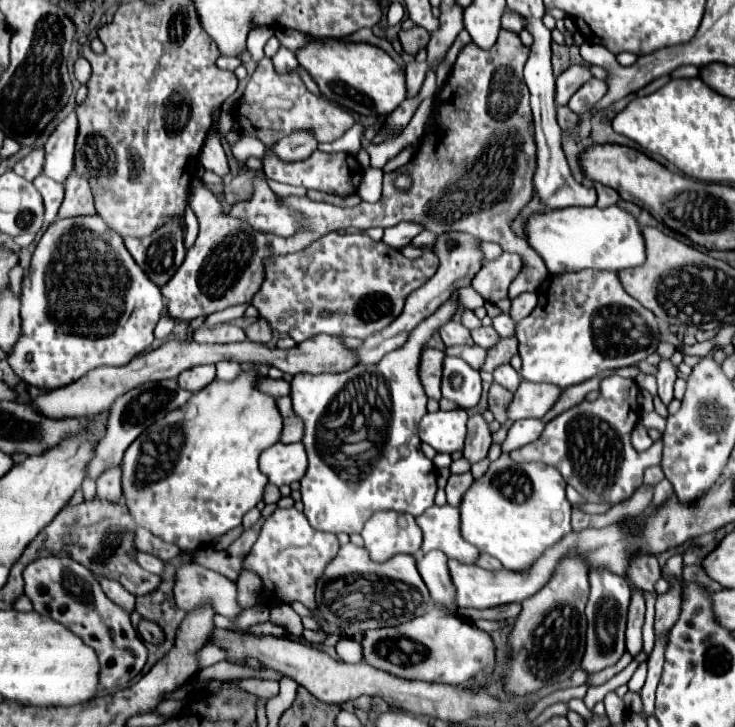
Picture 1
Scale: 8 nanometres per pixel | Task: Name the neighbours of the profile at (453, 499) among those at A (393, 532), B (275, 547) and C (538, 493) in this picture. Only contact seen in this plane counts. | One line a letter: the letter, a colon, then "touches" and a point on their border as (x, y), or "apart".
A: apart
B: apart
C: touches (464, 493)

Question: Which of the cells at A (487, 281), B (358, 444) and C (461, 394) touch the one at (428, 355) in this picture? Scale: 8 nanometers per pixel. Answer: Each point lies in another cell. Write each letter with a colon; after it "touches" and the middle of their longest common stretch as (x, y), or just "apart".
A: apart
B: touches (419, 374)
C: touches (441, 376)

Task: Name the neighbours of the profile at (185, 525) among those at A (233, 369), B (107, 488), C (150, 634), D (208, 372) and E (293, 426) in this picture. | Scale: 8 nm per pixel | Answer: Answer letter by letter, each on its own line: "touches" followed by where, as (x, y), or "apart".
A: touches (231, 378)
B: touches (121, 481)
C: apart
D: touches (204, 386)
E: touches (281, 417)

